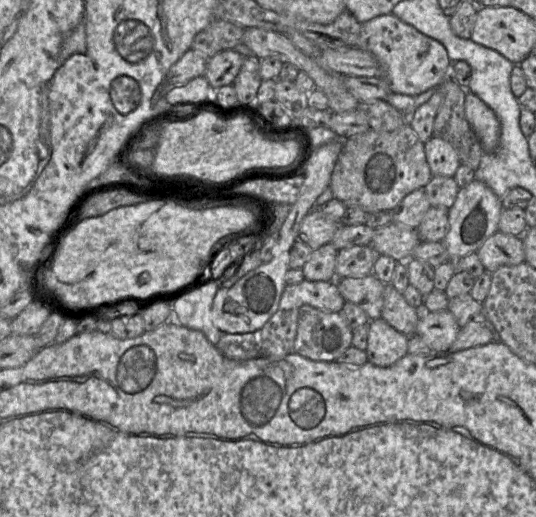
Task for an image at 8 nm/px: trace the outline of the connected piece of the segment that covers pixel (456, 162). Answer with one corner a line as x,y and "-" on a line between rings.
433,136
424,143
424,151
432,176
454,177
461,163
449,142

